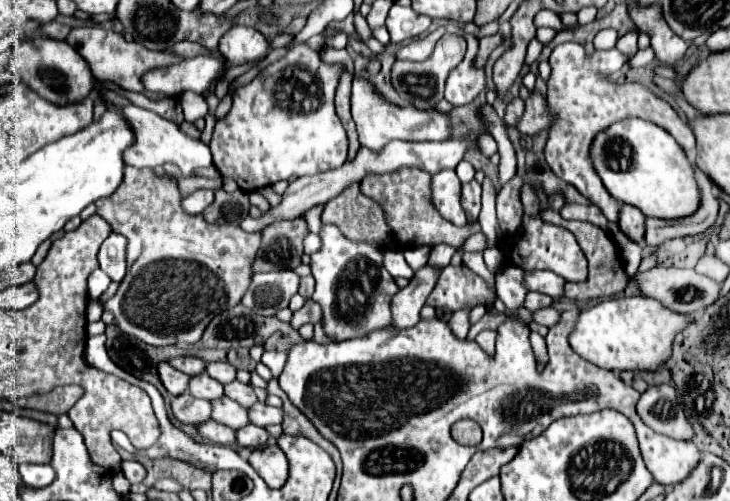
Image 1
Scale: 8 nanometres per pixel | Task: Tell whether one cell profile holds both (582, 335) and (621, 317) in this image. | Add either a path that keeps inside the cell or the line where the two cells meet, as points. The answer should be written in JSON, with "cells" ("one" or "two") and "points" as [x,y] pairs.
{"cells":"one","points":[[605,338]]}

